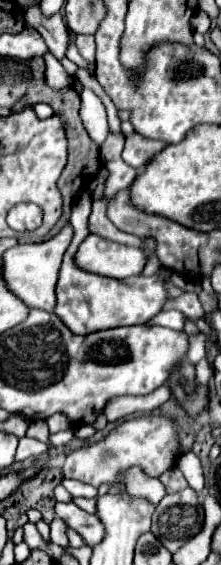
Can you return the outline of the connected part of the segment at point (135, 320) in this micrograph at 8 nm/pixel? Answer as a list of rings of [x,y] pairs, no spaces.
[[[83,188],[73,204],[71,214],[71,226],[75,230],[73,240],[65,252],[63,266],[59,272],[57,282],[57,306],[55,314],[65,322],[65,326],[75,334],[91,334],[105,328],[117,328],[117,326],[133,326],[133,324],[147,324],[153,316],[157,316],[165,302],[169,300],[169,292],[165,288],[165,282],[159,276],[131,276],[125,280],[107,278],[101,274],[85,272],[83,268],[75,266],[75,254],[83,238],[89,236],[87,218],[91,214],[91,192]]]

